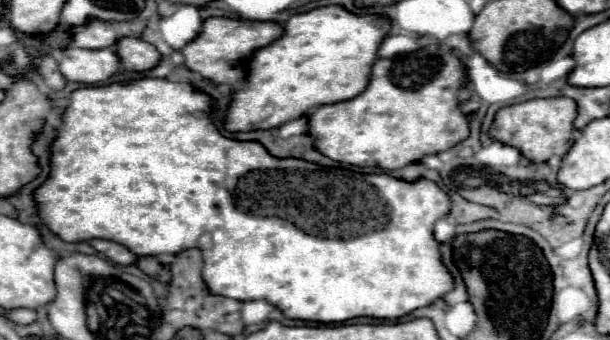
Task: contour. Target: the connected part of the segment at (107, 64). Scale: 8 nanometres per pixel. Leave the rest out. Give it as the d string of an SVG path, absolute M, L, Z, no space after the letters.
M66 48L62 50L60 72L70 82L80 82L86 86L104 84L112 76L116 76L122 68L122 62L116 50L82 50L82 48Z

